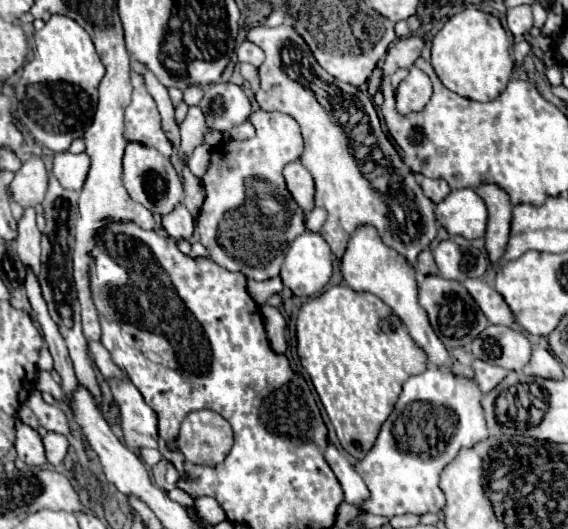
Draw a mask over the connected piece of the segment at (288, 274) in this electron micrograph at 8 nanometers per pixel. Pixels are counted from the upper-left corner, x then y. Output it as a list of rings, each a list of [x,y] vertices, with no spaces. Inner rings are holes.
[[[306,230],[302,236],[298,236],[290,244],[290,248],[286,252],[286,258],[284,258],[284,264],[280,270],[280,278],[282,278],[284,286],[288,286],[294,292],[294,296],[308,298],[308,296],[322,292],[324,286],[328,284],[330,276],[332,276],[332,252],[330,252],[326,240],[320,234]]]

